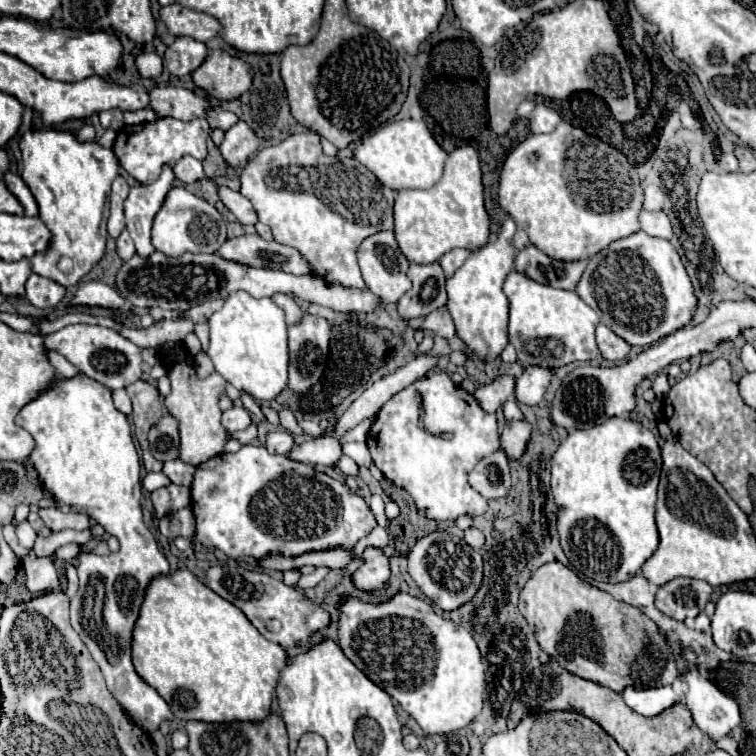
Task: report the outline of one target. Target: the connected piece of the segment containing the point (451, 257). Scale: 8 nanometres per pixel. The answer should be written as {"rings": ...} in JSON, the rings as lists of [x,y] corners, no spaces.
{"rings":[[[452,249],[450,253],[446,253],[442,259],[440,259],[440,265],[444,269],[444,275],[450,277],[470,255],[470,249]]]}

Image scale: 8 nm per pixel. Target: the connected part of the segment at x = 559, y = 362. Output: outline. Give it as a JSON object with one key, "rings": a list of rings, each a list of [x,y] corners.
{"rings":[[[514,269],[504,281],[504,293],[510,301],[508,339],[516,347],[522,367],[562,367],[572,361],[592,361],[598,355],[594,329],[600,317],[574,291],[542,285]]]}

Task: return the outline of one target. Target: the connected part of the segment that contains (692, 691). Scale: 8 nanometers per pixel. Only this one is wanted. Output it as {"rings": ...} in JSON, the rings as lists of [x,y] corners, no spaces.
{"rings":[[[692,667],[686,675],[682,675],[682,679],[688,683],[684,703],[692,711],[694,723],[708,739],[718,741],[727,735],[741,737],[735,736],[733,732],[740,726],[741,716],[738,703],[732,697],[722,693],[708,679],[702,679],[696,667]]]}

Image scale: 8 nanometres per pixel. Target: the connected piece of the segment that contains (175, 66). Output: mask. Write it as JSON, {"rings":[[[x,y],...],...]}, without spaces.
{"rings":[[[176,37],[176,41],[166,49],[164,65],[166,69],[182,77],[186,73],[192,73],[208,55],[208,49],[202,41],[194,41],[192,37]]]}

